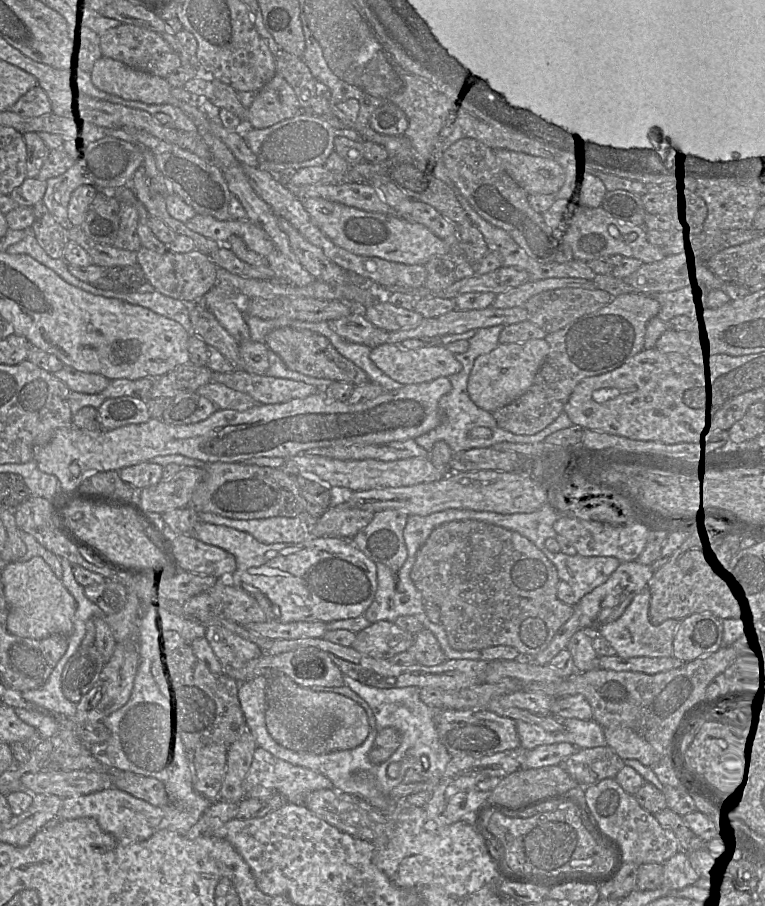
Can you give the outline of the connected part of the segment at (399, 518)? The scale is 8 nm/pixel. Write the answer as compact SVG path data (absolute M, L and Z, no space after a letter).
M397 509L378 512L351 541L373 562L384 563L397 571L408 557L403 536L408 516Z

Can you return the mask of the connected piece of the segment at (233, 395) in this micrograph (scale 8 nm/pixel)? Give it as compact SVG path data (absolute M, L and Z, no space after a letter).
M210 382L199 387L196 393L212 401L218 410L246 411L260 405L249 394L233 390L221 383Z

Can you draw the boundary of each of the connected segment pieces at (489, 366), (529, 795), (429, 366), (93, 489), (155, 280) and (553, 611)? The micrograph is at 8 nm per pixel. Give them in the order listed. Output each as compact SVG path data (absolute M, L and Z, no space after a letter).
M545 338L510 344L499 343L493 351L474 361L467 385L469 397L476 406L490 413L512 403L531 387L548 353L549 345Z
M560 764L519 769L500 779L488 802L501 806L519 806L553 793L570 796L566 793L578 786Z
M384 343L372 348L369 357L381 371L383 371L387 376L403 386L427 383L440 377L449 377L453 374L459 373L462 369L462 365L455 358L455 355L450 352L442 343L415 349L404 348L401 346L401 344Z
M104 471L86 478L79 487L83 497L103 497L113 500L133 500L134 487L124 482L119 472Z
M141 246L137 251L137 263L142 267L147 282L154 290L189 305L200 301L217 283L218 266L210 255L198 249L188 253L168 250L159 254Z
M478 520L452 521L436 527L419 549L411 570L411 579L422 593L426 602L437 605L441 613L441 624L445 629L449 645L460 651L480 650L491 646L506 645L515 648L525 658L534 658L544 651L558 630L569 620L574 607L563 603L557 596L560 579L554 564L538 549L534 543L518 532Z

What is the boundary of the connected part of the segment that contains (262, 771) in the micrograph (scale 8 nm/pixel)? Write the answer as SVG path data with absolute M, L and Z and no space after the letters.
M260 747L255 750L251 767L244 781L244 789L247 793L256 786L273 788L286 798L287 803L294 804L304 804L305 795L313 791L334 789L332 782L326 776L309 768L290 764Z

